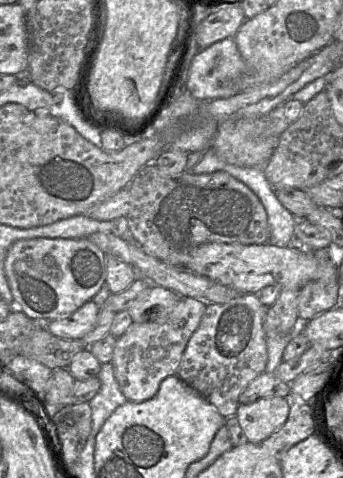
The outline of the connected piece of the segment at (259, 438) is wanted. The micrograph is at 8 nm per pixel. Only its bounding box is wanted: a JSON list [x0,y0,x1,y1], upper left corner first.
[236,397,290,444]

